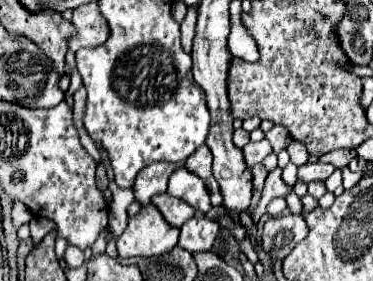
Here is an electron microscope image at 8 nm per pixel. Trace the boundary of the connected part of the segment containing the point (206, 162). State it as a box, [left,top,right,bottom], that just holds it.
[185,145,223,203]

